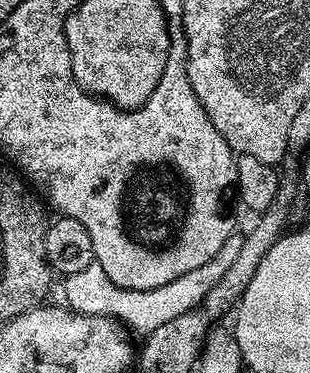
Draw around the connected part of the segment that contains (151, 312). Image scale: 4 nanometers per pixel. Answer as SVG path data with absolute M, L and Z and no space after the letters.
M235 231L229 235L227 241L224 241L223 248L216 253L216 256L212 257L212 260L206 261L204 265L192 269L189 273L184 273L183 277L178 277L175 281L160 285L157 289L126 290L113 283L107 273L102 270L100 264L92 262L88 268L81 270L80 273L65 278L63 282L65 283L65 299L63 300L75 314L108 316L110 319L121 322L131 332L138 331L140 335L150 334L164 325L165 322L172 321L173 318L183 316L184 313L201 306L213 285L216 285L220 278L228 273L229 266L236 261L244 239L243 232Z

